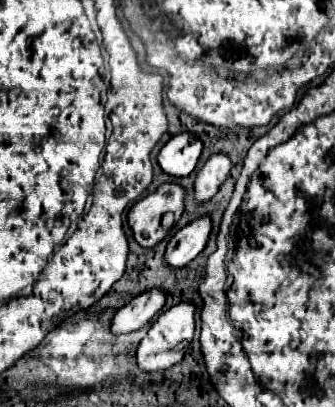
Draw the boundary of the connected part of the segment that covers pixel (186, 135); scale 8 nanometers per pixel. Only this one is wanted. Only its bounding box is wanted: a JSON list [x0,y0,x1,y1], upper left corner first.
[157,131,203,177]

